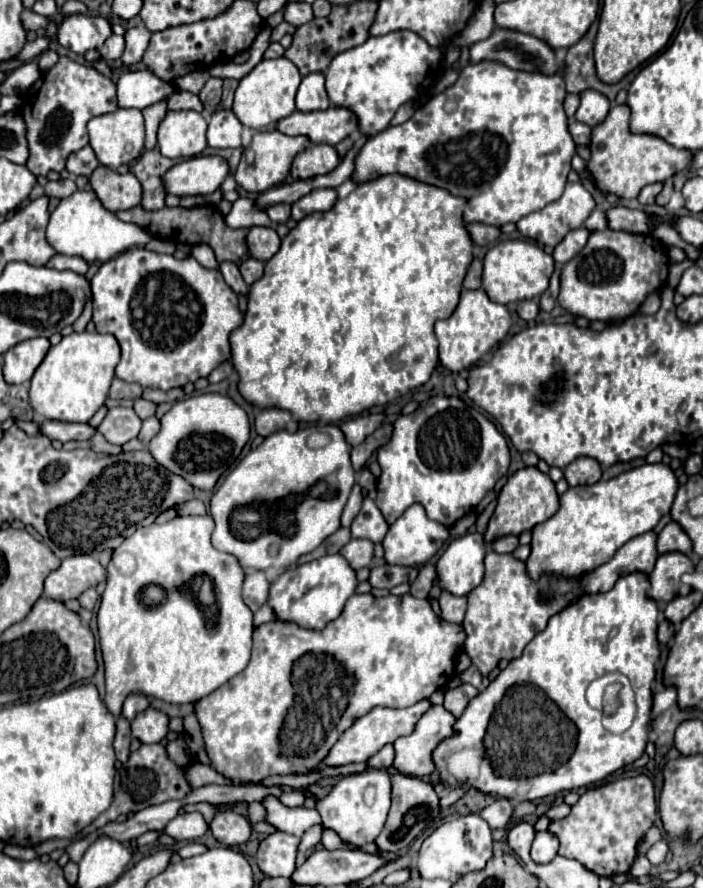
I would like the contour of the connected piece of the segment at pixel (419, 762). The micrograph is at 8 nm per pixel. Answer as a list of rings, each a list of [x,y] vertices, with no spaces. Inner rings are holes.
[[[443,705],[429,707],[429,711],[417,721],[411,735],[399,737],[395,741],[395,763],[393,767],[403,775],[425,777],[435,771],[435,763],[431,761],[431,751],[439,745],[441,739],[451,737],[455,725],[455,717],[443,709]]]

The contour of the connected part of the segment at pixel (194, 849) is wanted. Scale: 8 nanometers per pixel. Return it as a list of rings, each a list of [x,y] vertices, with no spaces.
[[[191,842],[184,845],[178,850],[178,854],[181,858],[186,859],[189,857],[201,855],[207,851],[207,847],[204,844],[198,842]]]

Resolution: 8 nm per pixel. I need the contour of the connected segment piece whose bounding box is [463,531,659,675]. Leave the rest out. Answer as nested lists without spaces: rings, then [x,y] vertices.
[[[647,531],[643,535],[637,535],[629,539],[611,561],[597,567],[595,571],[583,575],[583,577],[549,577],[543,575],[537,581],[531,581],[525,573],[525,563],[517,561],[513,555],[501,555],[493,549],[487,551],[485,557],[485,579],[479,587],[475,587],[469,597],[467,615],[463,621],[467,639],[465,639],[465,653],[471,657],[473,665],[481,671],[481,675],[487,675],[493,667],[497,667],[499,659],[515,659],[523,651],[523,647],[545,629],[547,619],[573,601],[577,601],[585,593],[601,593],[609,591],[615,581],[627,573],[643,571],[651,573],[655,561],[657,561],[657,533]]]

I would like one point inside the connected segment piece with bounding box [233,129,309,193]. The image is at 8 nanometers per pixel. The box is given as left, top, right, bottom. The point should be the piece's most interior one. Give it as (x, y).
(273, 152)

